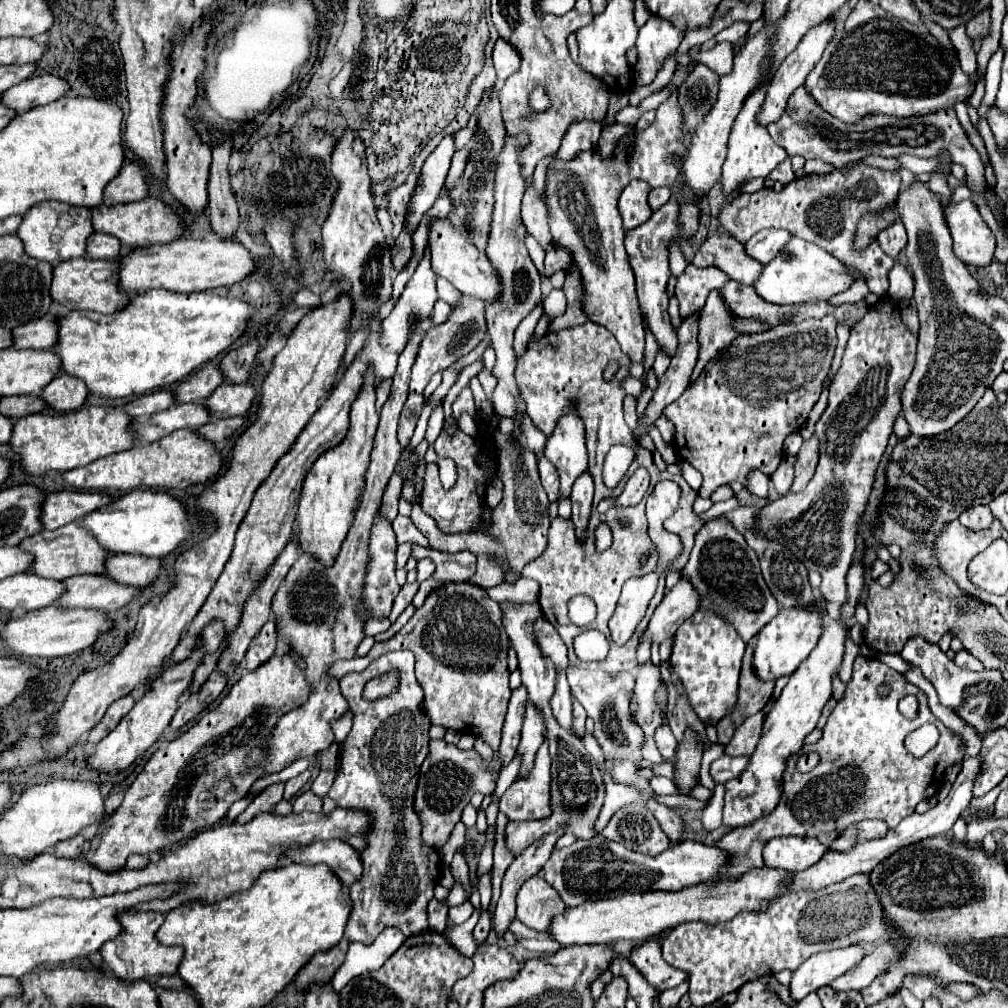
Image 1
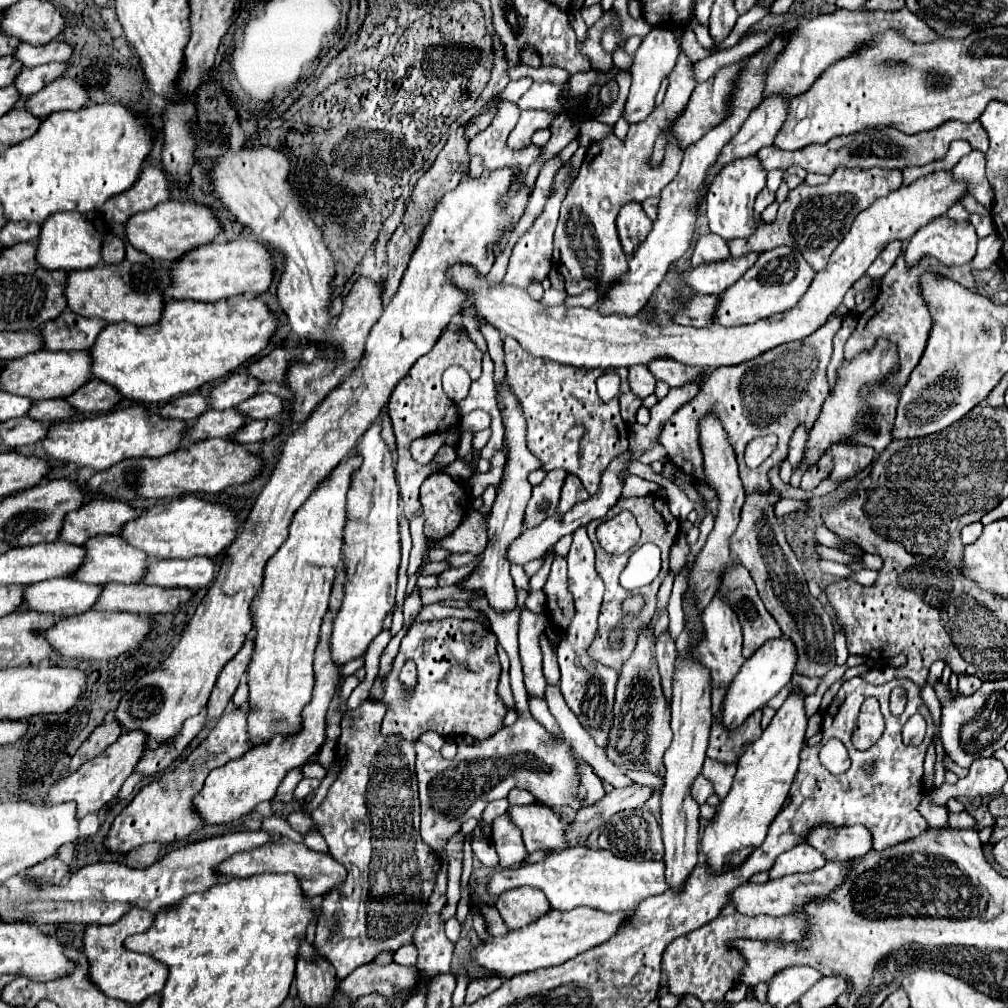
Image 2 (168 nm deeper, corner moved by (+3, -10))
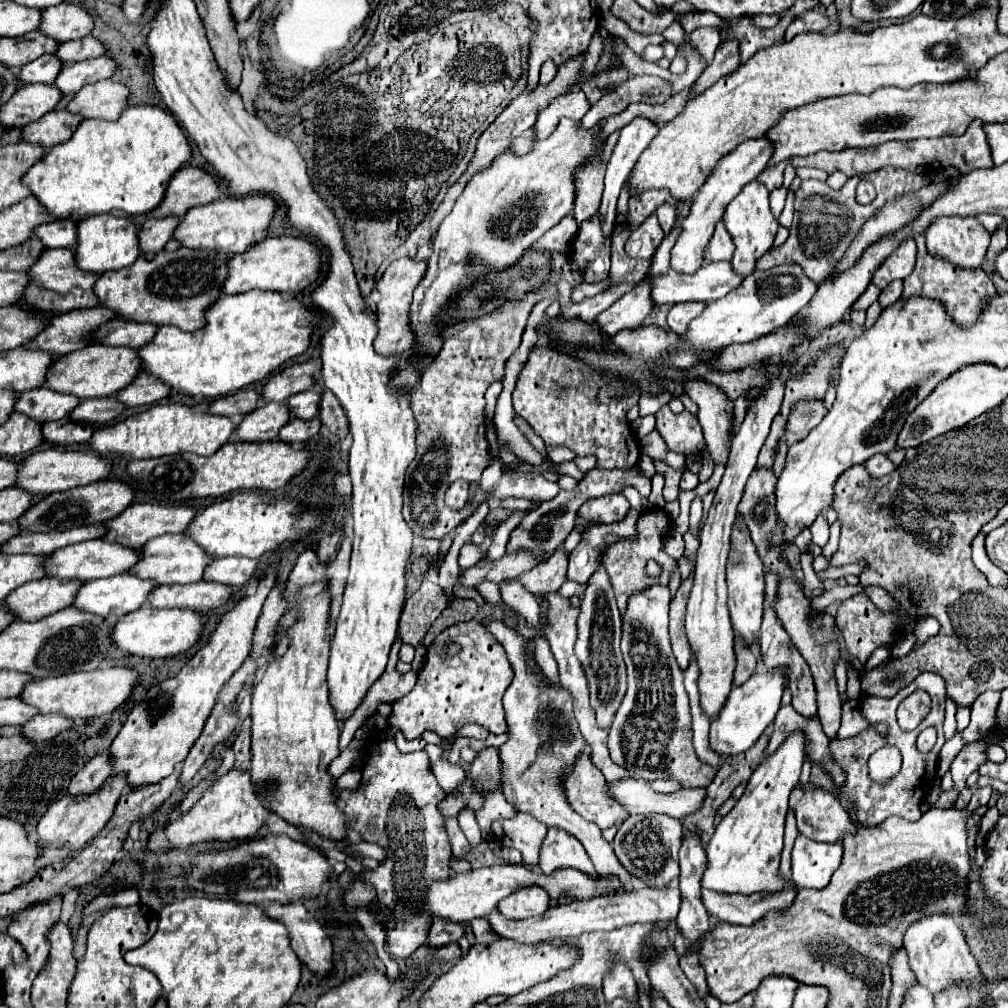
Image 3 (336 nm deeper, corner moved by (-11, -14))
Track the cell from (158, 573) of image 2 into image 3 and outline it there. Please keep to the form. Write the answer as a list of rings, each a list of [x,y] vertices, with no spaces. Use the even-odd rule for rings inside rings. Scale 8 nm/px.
[[[215,558],[203,572],[205,582],[219,582],[225,586],[243,586],[251,574],[257,570],[257,560],[251,558]]]

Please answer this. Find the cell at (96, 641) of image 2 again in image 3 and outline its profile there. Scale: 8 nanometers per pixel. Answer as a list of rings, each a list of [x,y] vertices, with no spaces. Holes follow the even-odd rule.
[[[143,606],[135,612],[129,612],[121,616],[113,628],[113,642],[115,646],[129,654],[129,656],[139,656],[139,658],[167,658],[175,656],[179,652],[189,650],[201,632],[201,618],[193,610],[157,610],[151,606]]]

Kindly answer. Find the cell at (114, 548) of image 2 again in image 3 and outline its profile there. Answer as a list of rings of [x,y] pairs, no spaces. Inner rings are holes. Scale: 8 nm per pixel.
[[[181,534],[153,538],[151,542],[141,546],[139,556],[141,556],[139,562],[135,566],[131,566],[127,572],[141,580],[153,580],[157,586],[197,582],[197,580],[201,580],[201,574],[203,574],[207,562],[213,560],[209,554],[203,554],[203,550],[199,550],[199,546],[195,546],[189,538],[183,538]]]

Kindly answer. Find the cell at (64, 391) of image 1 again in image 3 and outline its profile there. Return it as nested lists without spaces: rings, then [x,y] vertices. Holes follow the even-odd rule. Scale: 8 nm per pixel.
[[[139,374],[129,386],[119,390],[115,398],[125,406],[125,408],[137,408],[143,404],[153,404],[161,398],[169,396],[167,386],[163,382],[155,382],[155,378],[147,378],[147,374]]]

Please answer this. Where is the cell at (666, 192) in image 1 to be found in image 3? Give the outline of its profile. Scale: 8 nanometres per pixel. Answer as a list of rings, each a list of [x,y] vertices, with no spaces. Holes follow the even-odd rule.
[[[669,200],[669,202],[661,204],[661,206],[655,210],[655,214],[657,214],[657,218],[659,218],[659,224],[661,224],[663,232],[667,234],[667,230],[671,230],[671,226],[675,224],[675,216],[677,216],[677,212],[675,212],[675,200]]]

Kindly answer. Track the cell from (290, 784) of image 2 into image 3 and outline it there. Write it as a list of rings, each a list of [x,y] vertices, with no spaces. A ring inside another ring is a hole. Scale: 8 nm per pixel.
[[[397,636],[391,654],[389,654],[389,664],[387,664],[387,672],[375,682],[375,686],[371,686],[363,698],[363,702],[359,704],[359,708],[355,710],[353,715],[345,722],[343,730],[341,730],[341,750],[351,742],[355,732],[362,726],[365,719],[377,713],[377,704],[379,702],[395,702],[399,700],[401,694],[409,692],[415,686],[417,676],[413,672],[407,674],[399,674],[395,670],[397,664],[397,654],[401,648],[401,636]]]

